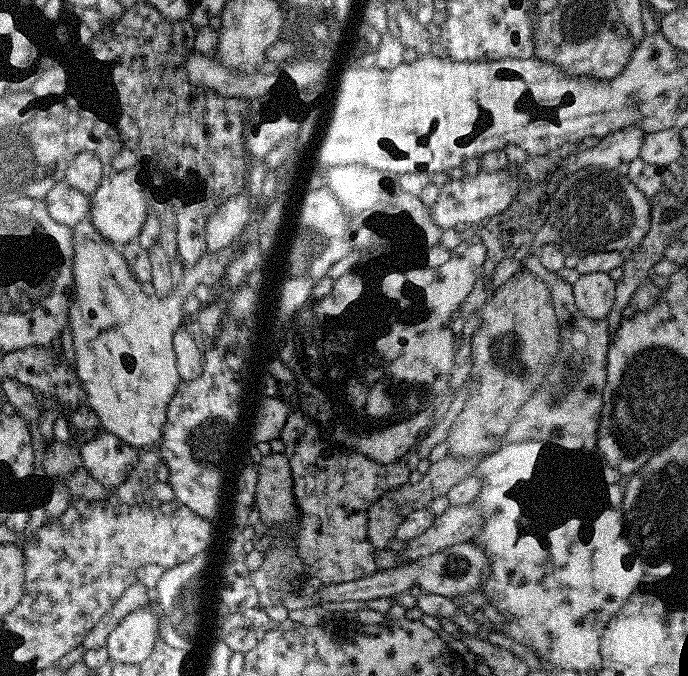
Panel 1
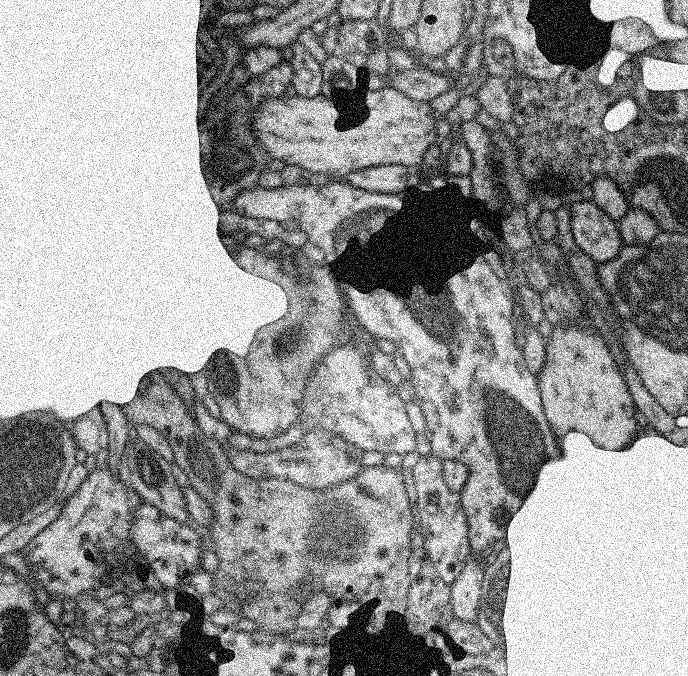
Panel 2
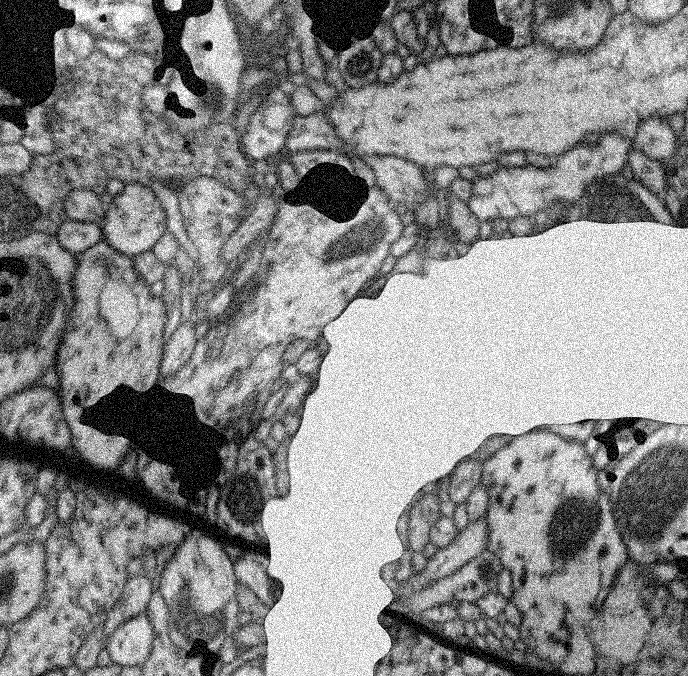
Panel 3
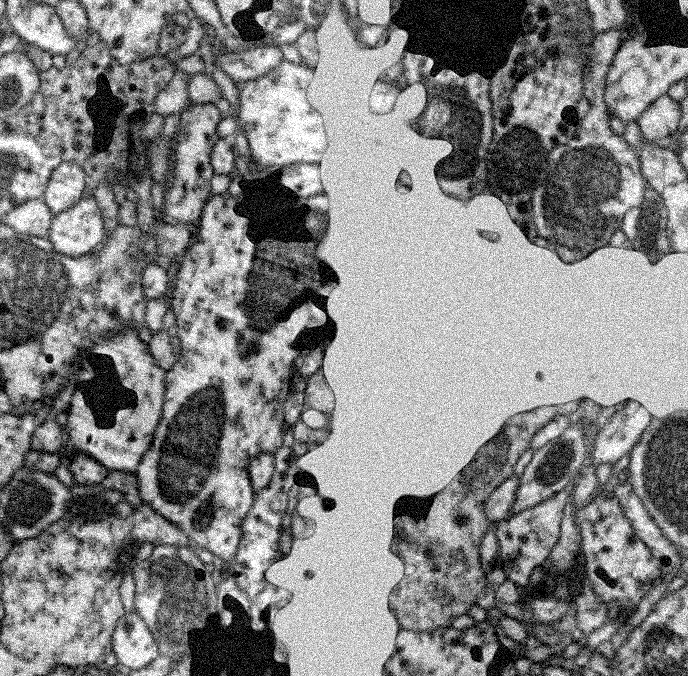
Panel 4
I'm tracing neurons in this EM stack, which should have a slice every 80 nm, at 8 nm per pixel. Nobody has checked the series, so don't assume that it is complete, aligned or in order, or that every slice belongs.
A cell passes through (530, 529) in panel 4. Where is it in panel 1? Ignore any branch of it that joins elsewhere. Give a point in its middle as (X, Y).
(446, 574)

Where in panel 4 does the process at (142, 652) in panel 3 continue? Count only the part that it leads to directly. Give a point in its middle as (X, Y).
(132, 641)

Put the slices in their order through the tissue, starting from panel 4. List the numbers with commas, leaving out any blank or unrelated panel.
4, 2, 1, 3

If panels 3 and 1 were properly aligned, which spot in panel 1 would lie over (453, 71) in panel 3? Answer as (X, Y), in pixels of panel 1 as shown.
(457, 74)

